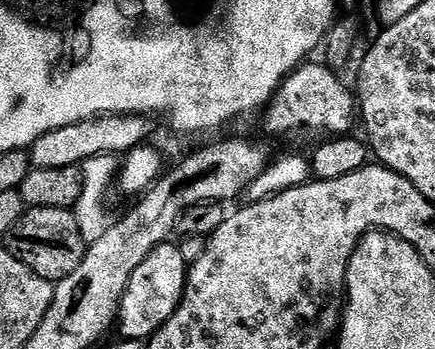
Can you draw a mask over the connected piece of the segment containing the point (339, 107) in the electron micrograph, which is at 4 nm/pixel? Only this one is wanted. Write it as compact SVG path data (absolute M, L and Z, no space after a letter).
M304 62L295 68L279 85L262 116L271 135L299 135L308 131L323 137L346 136L357 123L357 95L338 79L336 72L322 62Z

